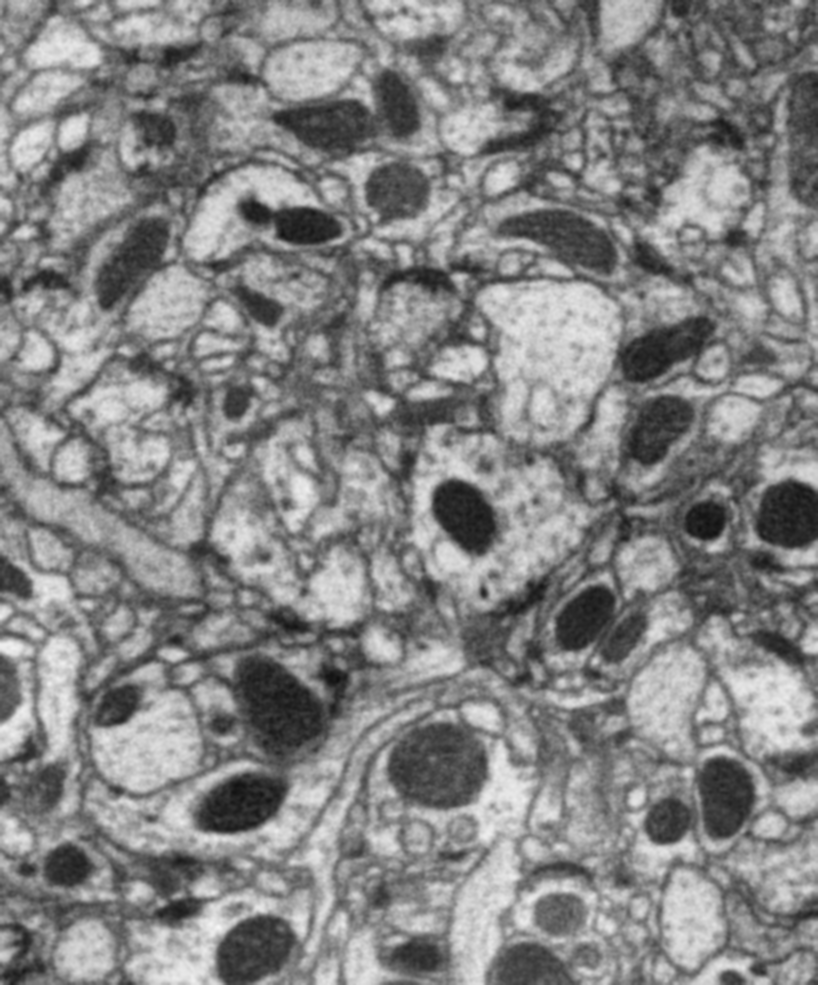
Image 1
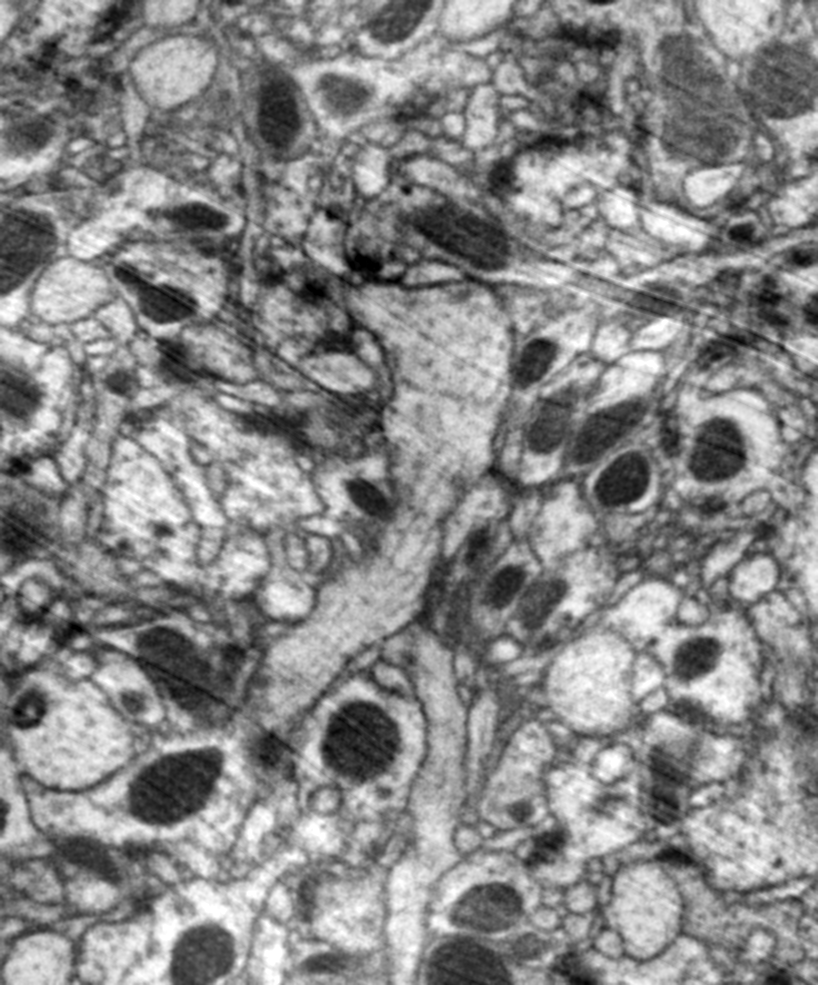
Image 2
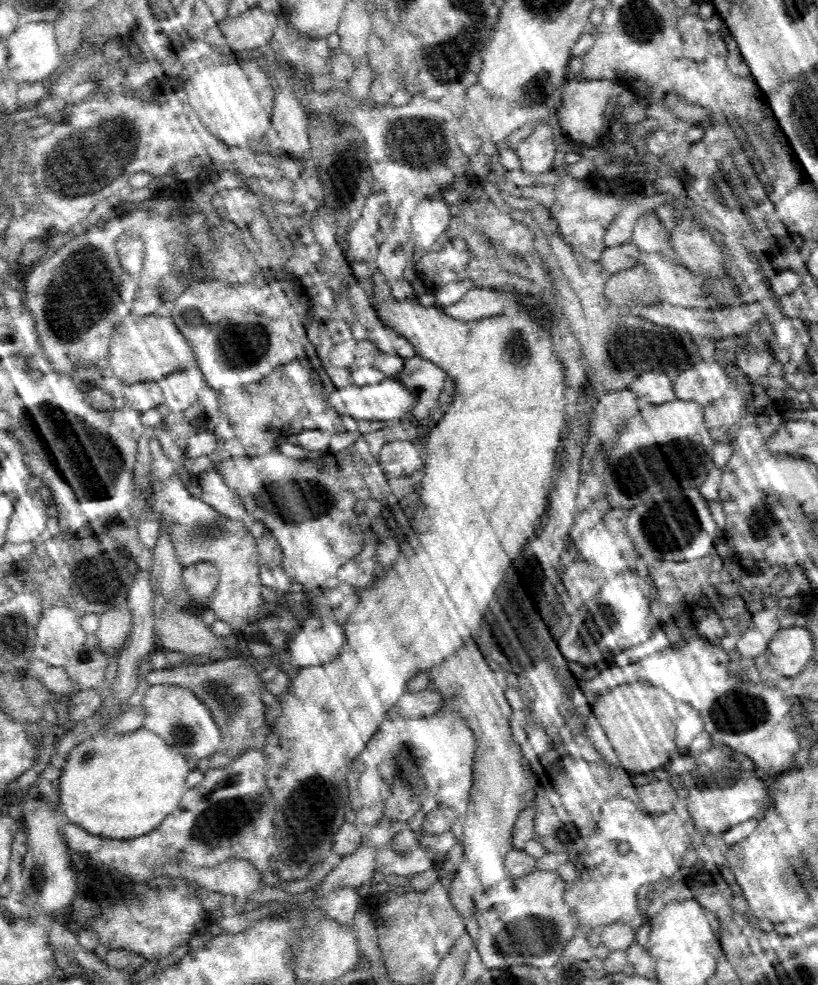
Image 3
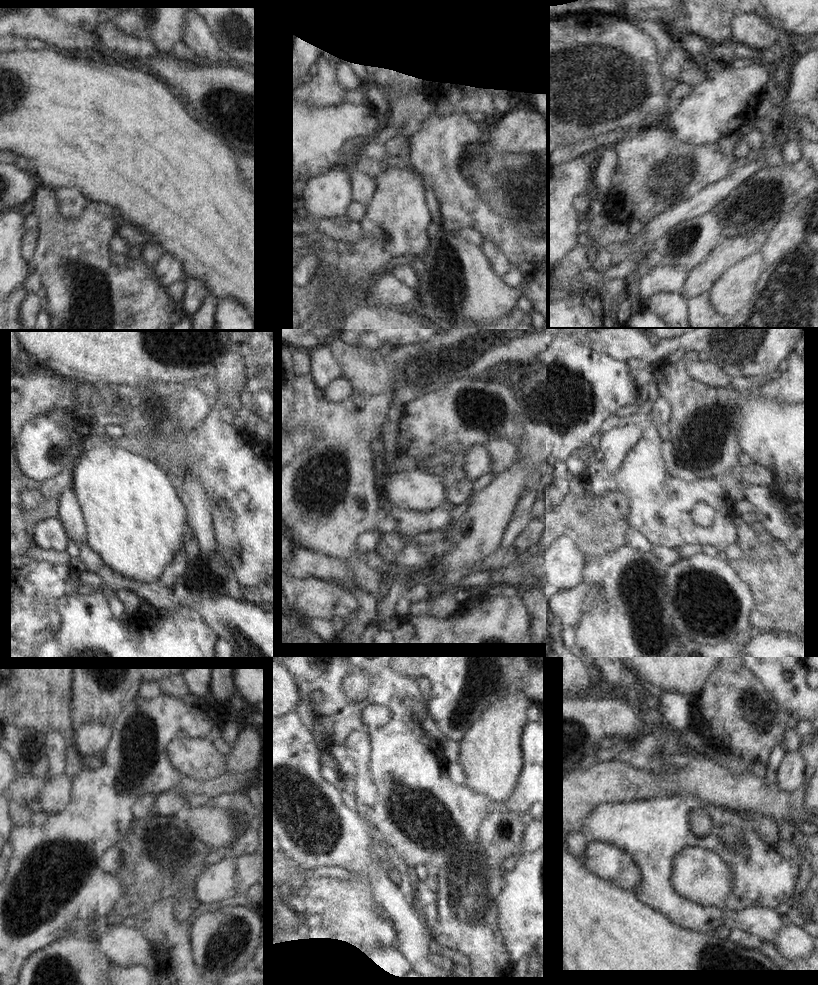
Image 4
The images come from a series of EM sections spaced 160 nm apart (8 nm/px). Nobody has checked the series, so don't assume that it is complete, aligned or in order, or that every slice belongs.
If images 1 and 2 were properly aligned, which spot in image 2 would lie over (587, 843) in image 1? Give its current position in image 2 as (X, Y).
(519, 829)

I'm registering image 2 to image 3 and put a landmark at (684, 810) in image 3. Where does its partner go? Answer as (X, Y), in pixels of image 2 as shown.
(643, 775)

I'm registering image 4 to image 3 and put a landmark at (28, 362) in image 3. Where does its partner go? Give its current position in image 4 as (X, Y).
(492, 889)

